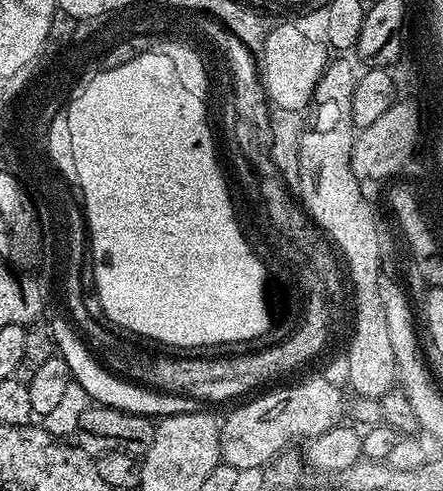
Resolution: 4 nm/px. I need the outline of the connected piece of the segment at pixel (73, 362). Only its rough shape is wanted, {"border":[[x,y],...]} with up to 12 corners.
{"border":[[68,321],[50,322],[58,356],[88,398],[162,419],[196,412],[192,397],[114,373]]}

